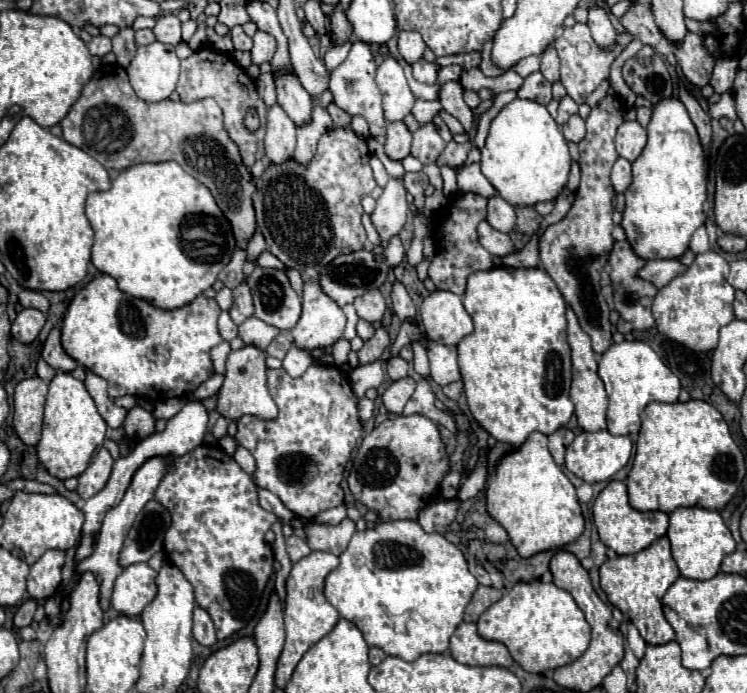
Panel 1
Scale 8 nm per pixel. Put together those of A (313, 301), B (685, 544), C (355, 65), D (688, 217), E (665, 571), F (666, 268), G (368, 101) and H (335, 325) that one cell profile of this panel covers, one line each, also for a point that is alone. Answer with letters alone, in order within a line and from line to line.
A H
B
C G
D
E
F

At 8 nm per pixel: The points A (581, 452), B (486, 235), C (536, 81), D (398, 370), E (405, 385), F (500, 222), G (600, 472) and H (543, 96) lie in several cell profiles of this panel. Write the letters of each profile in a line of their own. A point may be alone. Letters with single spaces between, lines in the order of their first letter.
A G
B
C H
D
E
F

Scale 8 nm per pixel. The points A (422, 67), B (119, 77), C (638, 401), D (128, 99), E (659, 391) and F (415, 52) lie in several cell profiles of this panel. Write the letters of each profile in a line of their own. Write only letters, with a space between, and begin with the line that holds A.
A
B D
C E
F

